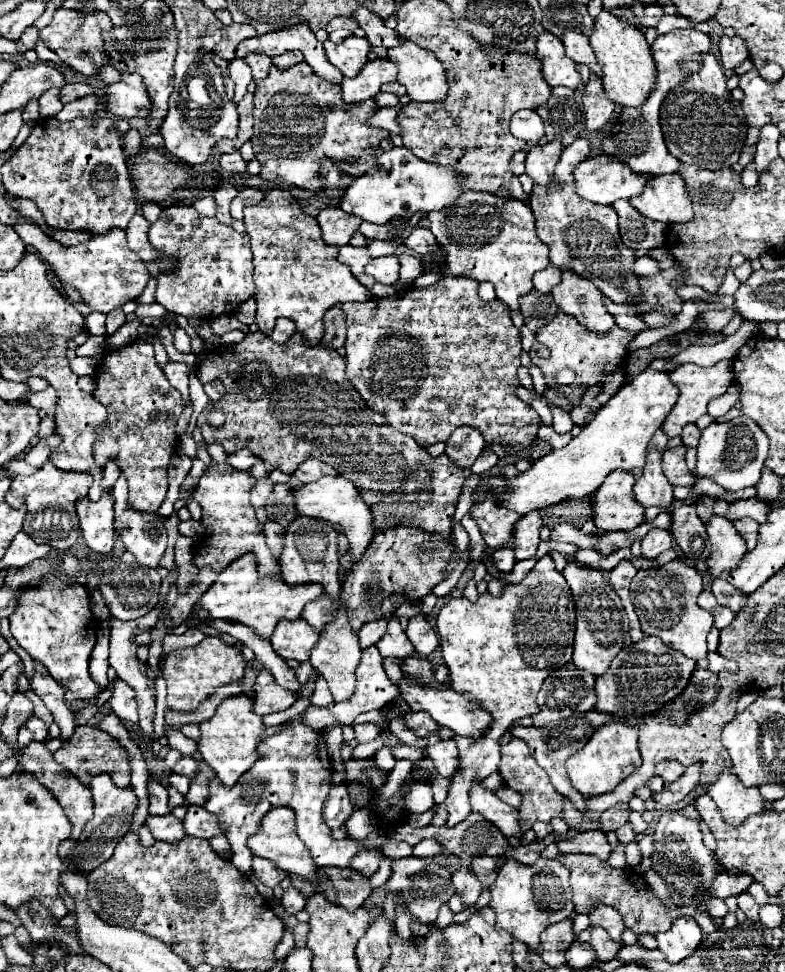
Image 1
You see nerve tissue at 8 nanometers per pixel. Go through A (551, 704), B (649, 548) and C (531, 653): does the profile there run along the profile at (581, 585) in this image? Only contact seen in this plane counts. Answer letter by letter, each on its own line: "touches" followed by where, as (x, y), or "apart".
A: touches (583, 670)
B: apart
C: touches (575, 611)

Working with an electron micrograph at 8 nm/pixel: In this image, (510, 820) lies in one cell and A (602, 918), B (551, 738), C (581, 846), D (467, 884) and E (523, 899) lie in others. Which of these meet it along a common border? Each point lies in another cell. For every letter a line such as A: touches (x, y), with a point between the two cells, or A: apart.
A: apart
B: apart
C: apart
D: apart
E: apart

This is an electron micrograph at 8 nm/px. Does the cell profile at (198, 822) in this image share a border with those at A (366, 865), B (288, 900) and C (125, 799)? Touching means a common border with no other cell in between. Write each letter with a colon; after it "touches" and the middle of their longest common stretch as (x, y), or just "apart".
A: apart
B: apart
C: apart

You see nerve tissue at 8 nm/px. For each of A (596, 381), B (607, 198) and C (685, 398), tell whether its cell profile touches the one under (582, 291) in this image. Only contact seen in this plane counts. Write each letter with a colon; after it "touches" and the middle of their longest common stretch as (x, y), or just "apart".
A: touches (584, 325)
B: apart
C: apart

